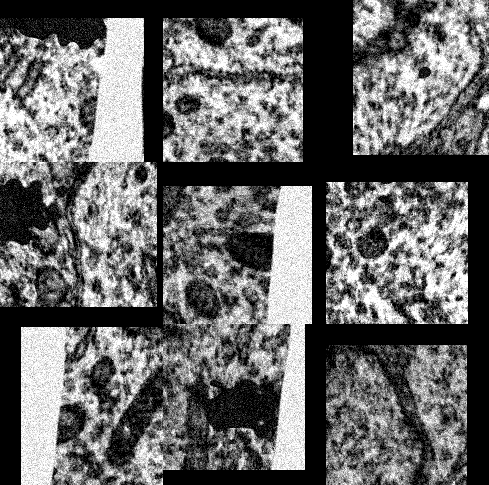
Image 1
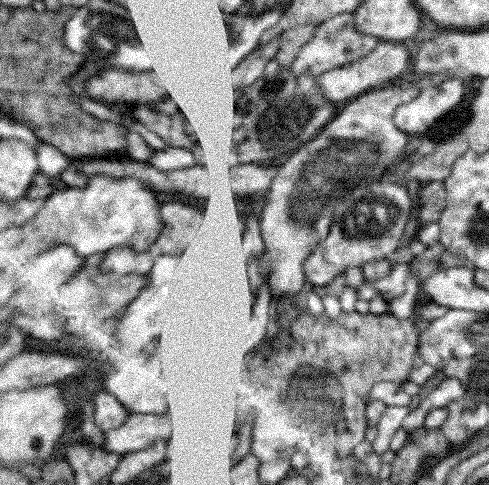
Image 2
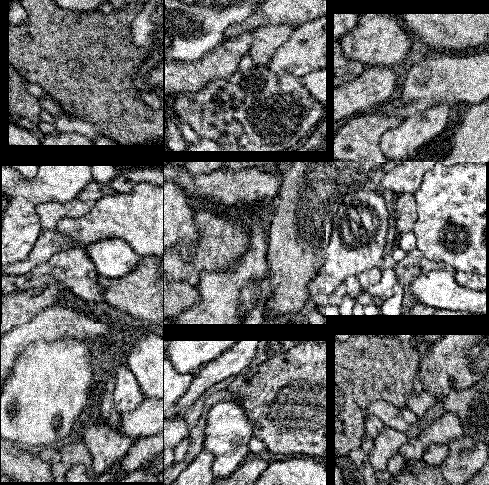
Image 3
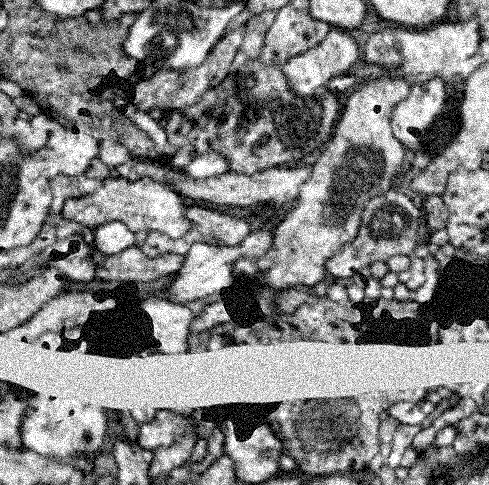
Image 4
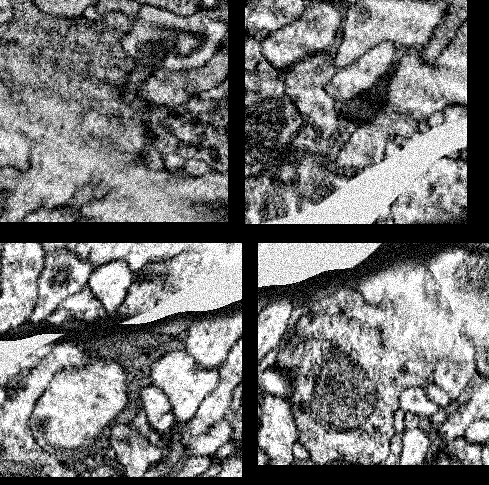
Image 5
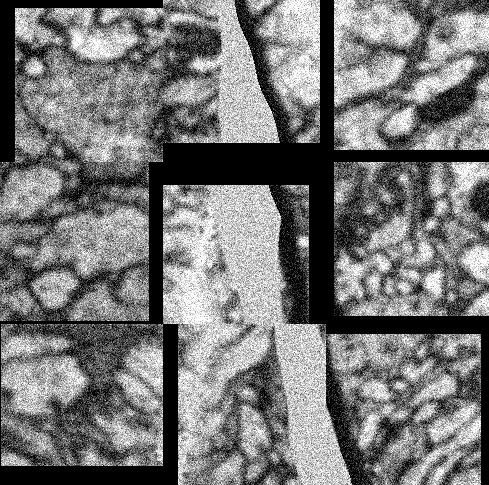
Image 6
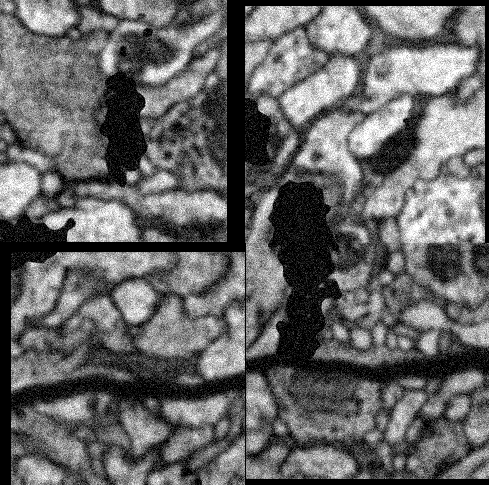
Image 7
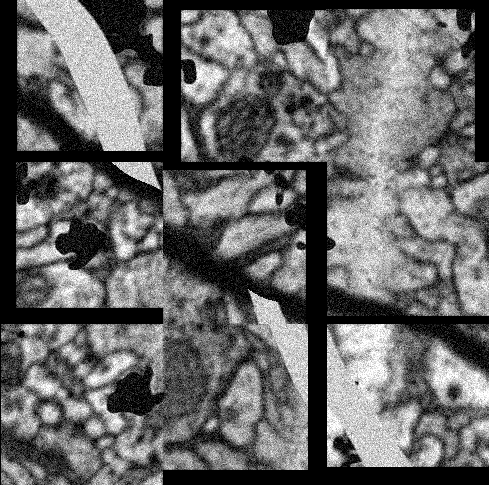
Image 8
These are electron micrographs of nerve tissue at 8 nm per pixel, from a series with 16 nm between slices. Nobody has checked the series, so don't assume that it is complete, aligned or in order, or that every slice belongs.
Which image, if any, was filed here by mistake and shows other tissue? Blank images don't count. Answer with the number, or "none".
1

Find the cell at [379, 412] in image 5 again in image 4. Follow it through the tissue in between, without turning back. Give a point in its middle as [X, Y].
[330, 413]

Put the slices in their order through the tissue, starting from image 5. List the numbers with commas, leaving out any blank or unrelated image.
5, 6, 7, 3, 2, 8, 4

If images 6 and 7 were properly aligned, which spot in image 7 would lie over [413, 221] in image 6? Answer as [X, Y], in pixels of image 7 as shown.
[372, 271]

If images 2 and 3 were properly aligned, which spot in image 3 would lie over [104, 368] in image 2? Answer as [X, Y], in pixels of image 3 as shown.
[130, 343]

